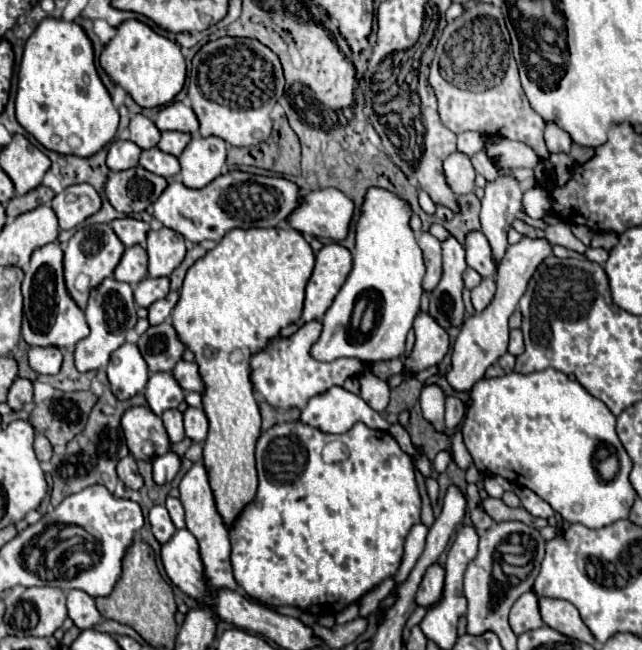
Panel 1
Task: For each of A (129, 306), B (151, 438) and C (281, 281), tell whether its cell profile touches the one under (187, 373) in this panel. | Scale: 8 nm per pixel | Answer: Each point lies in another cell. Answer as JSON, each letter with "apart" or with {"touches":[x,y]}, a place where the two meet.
{"A":"apart","B":"apart","C":{"touches":[201,375]}}

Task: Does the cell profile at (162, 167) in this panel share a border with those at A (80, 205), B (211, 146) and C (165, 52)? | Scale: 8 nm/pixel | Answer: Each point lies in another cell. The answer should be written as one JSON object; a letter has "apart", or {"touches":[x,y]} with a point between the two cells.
{"A":"apart","B":{"touches":[180,167]},"C":"apart"}

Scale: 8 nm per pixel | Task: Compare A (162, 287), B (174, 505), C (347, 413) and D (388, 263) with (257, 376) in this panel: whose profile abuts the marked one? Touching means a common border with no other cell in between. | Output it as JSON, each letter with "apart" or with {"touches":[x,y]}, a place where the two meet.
{"A":"apart","B":"apart","C":{"touches":[320,394]},"D":{"touches":[335,359]}}

